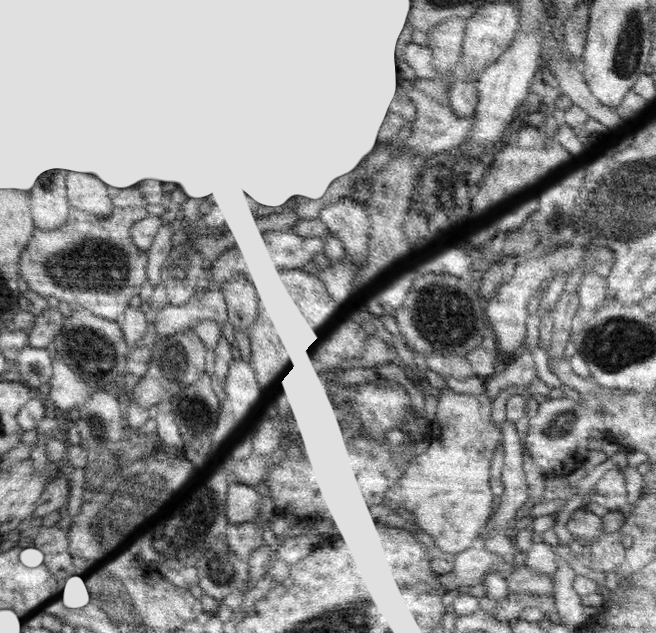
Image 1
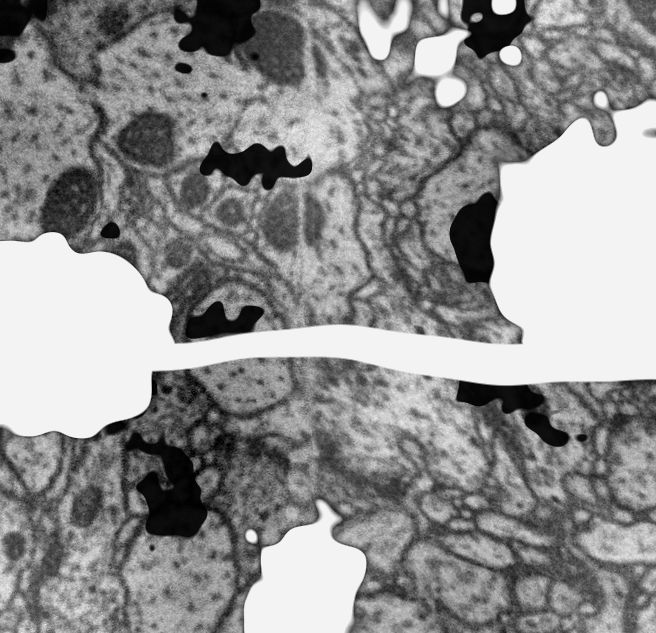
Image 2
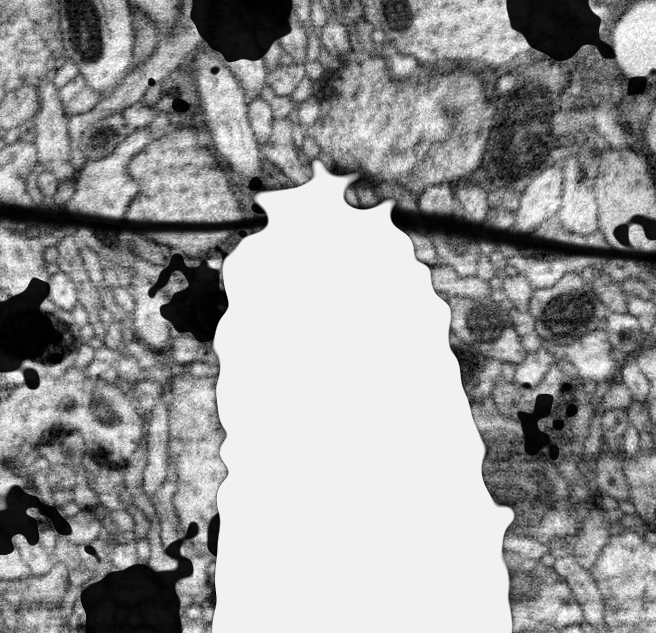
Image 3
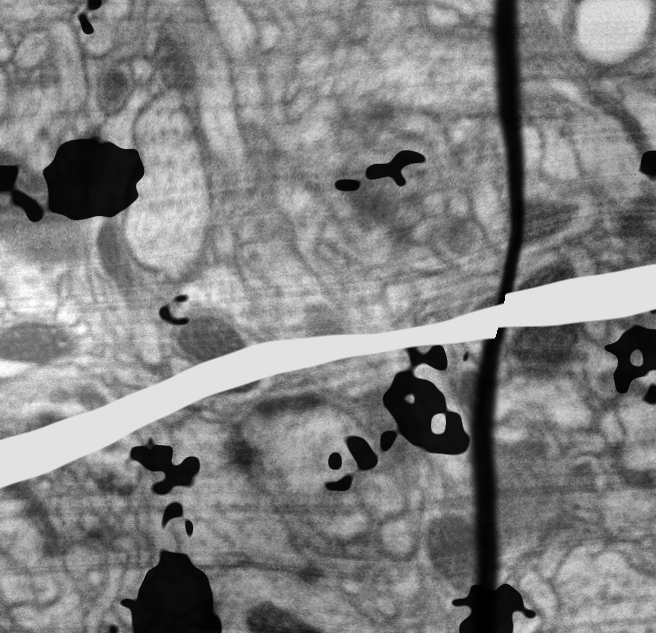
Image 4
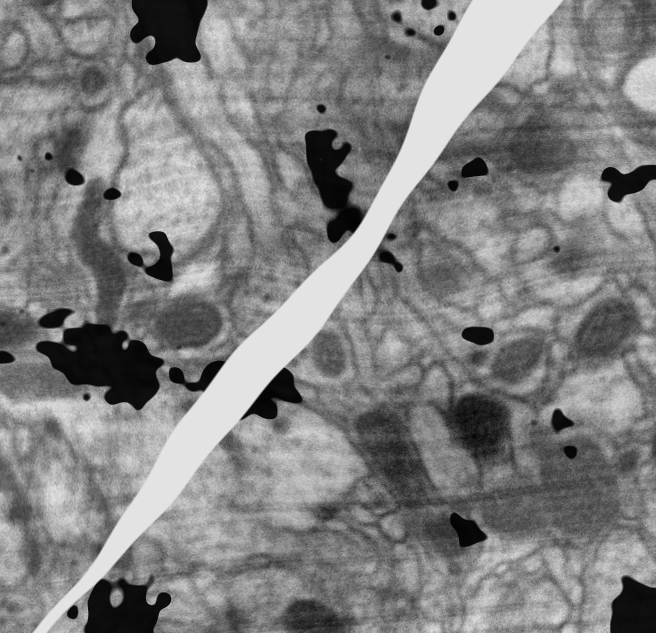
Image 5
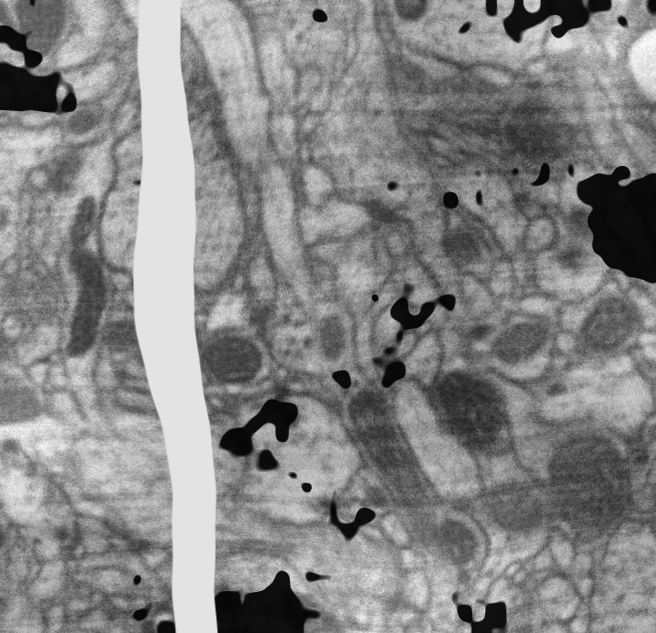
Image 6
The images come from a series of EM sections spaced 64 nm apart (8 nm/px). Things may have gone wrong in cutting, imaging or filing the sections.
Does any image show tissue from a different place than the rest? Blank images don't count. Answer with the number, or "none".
2

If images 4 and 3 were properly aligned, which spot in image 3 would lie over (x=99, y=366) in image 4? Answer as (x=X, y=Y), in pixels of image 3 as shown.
(x=102, y=363)

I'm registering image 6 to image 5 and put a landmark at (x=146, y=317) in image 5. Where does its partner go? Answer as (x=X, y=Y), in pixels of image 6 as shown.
(x=127, y=341)

